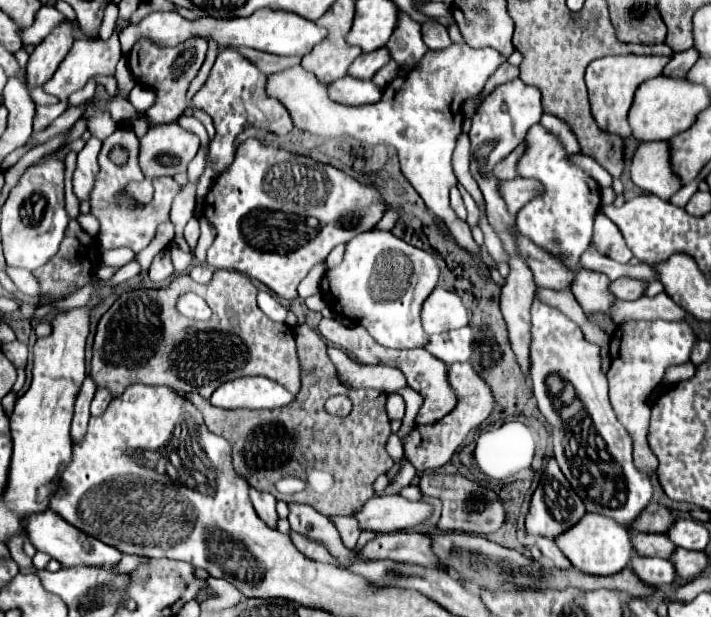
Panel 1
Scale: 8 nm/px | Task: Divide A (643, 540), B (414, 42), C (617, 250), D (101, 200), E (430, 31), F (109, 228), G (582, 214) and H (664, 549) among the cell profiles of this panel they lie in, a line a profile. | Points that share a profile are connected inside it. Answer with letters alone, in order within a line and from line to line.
A H
B
C
D F
E
G

